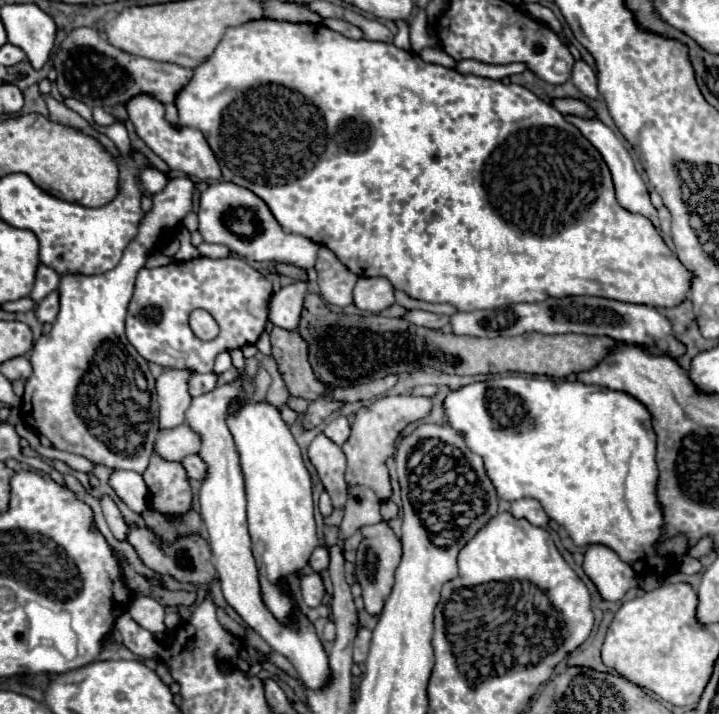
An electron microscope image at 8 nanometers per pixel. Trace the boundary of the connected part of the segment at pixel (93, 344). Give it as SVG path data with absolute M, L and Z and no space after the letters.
M178 176L178 178L170 178L166 188L158 194L152 196L152 210L144 212L144 218L140 220L140 228L138 228L138 234L136 238L126 246L124 250L124 256L120 260L120 264L110 270L110 272L104 272L104 274L96 274L96 276L84 276L84 274L62 274L60 276L60 284L58 284L58 294L60 294L60 312L56 316L56 320L52 322L52 330L50 334L46 336L40 336L36 342L34 342L34 348L30 352L30 364L32 364L32 376L26 378L26 392L24 392L24 404L22 404L22 418L28 426L36 428L38 434L46 436L58 450L64 450L64 452L74 452L78 456L84 456L88 458L90 462L94 464L104 464L104 466L110 466L110 468L116 468L116 470L134 470L134 472L144 472L146 466L148 466L148 460L152 456L152 450L154 450L154 440L156 440L156 434L158 434L158 400L156 400L156 390L154 390L154 376L148 368L148 362L136 352L136 348L126 340L126 334L124 334L124 318L126 318L126 310L128 310L128 302L134 294L134 282L136 282L136 274L138 270L146 264L146 258L152 250L156 250L164 238L164 234L168 234L168 230L174 230L176 224L192 210L192 190L194 190L194 184L190 178L186 176Z

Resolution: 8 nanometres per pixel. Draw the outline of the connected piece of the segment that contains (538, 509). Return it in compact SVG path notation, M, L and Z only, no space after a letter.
M520 498L512 502L512 510L510 510L516 518L526 518L530 524L534 526L546 526L548 524L548 514L544 512L542 504L534 498Z

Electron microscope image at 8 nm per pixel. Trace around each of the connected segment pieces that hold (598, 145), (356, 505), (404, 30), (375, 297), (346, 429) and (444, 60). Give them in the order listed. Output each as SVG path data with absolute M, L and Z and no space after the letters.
M564 116L564 118L566 118L570 124L574 124L574 126L576 126L576 128L578 128L578 130L580 130L580 132L592 142L592 146L602 154L602 158L606 160L606 164L608 164L608 168L610 168L610 172L612 172L612 178L614 178L616 198L618 198L618 202L620 202L626 210L646 216L646 218L658 228L660 224L658 224L656 208L654 208L652 202L650 202L650 196L648 196L646 184L642 182L640 174L638 174L636 168L634 168L634 162L632 162L628 150L622 146L622 142L616 138L616 134L614 134L606 124L602 124L598 118L580 118L580 116Z
M364 486L350 488L344 520L338 528L338 540L346 540L362 526L378 522L382 522L382 514L380 514L380 500L376 498L376 494Z
M398 22L396 26L398 26L398 34L396 34L396 38L394 38L394 44L396 44L398 48L402 48L402 50L410 50L410 36L408 36L408 24L404 24L404 22Z
M358 278L354 286L356 308L378 314L392 302L394 302L394 288L386 278Z
M338 416L338 418L330 420L328 426L326 426L326 430L324 430L324 434L330 440L334 440L338 446L342 446L348 440L348 436L350 436L350 424L348 424L346 416Z
M424 48L420 52L420 58L426 60L426 62L432 62L432 64L440 64L444 68L454 68L456 62L452 56L448 56L442 48Z

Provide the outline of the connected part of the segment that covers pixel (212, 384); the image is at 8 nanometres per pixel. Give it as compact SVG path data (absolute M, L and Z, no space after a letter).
M208 372L208 374L194 374L190 378L190 396L200 396L210 390L214 390L218 384L218 374Z

